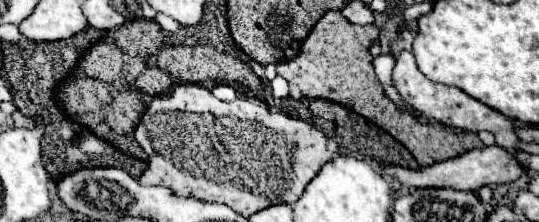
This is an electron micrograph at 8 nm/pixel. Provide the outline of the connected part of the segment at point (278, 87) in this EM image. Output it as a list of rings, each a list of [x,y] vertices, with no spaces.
[[[277,76],[271,82],[271,92],[273,92],[275,98],[287,98],[289,96],[289,84],[287,84],[287,80],[283,80],[281,76]]]

